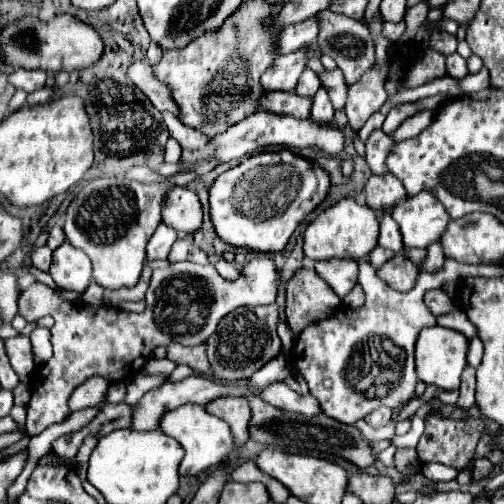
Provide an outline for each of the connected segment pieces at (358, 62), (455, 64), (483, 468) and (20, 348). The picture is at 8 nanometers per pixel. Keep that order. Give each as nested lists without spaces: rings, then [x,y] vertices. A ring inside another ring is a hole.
[[[320,11],[316,15],[316,21],[320,25],[320,33],[318,33],[318,49],[324,55],[330,55],[336,65],[340,67],[340,71],[344,73],[346,83],[356,83],[362,75],[362,71],[366,71],[372,63],[374,63],[374,41],[372,35],[368,31],[368,27],[362,21],[354,21],[354,19],[346,19],[344,15],[334,15],[332,11]]]
[[[452,53],[446,57],[446,67],[448,67],[448,75],[454,79],[462,79],[468,75],[466,59],[462,59],[458,53]]]
[[[482,457],[482,459],[476,459],[476,461],[474,461],[474,467],[472,467],[472,469],[474,469],[474,471],[472,471],[472,481],[476,483],[476,481],[488,477],[488,475],[494,471],[494,465],[492,465],[486,457]]]
[[[24,335],[6,339],[6,353],[10,357],[12,369],[16,371],[16,375],[20,377],[22,383],[28,383],[30,373],[34,369],[34,359],[32,359],[32,349],[30,349],[30,339]]]

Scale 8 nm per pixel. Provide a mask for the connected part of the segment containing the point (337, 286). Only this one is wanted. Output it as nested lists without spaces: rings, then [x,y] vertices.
[[[352,259],[342,261],[316,261],[315,271],[332,289],[336,295],[344,297],[358,283],[358,263]]]

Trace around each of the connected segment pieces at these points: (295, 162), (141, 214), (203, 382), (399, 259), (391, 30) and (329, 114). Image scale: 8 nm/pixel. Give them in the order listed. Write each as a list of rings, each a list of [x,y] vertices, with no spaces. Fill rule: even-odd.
[[[282,149],[280,153],[256,153],[252,157],[248,157],[246,161],[242,161],[238,167],[224,171],[212,185],[210,189],[210,215],[212,215],[212,223],[216,233],[220,235],[222,241],[230,243],[232,247],[246,247],[252,251],[282,251],[288,243],[288,239],[292,237],[292,233],[296,231],[296,227],[306,219],[308,213],[312,213],[320,203],[324,203],[324,199],[330,193],[330,175],[316,165],[310,159],[304,159],[300,155],[294,155],[288,149]],[[258,189],[268,189],[266,197],[256,197]]]
[[[102,177],[90,181],[66,211],[64,233],[70,245],[80,247],[92,261],[92,279],[104,289],[134,287],[146,261],[146,243],[158,223],[164,195],[176,187],[174,181],[140,183],[124,177]]]
[[[190,375],[186,377],[184,381],[178,381],[178,383],[162,383],[160,387],[148,391],[134,407],[134,413],[132,413],[132,429],[134,431],[152,431],[160,425],[160,419],[166,411],[172,411],[176,407],[182,407],[182,405],[188,405],[188,403],[196,403],[196,405],[206,405],[210,403],[210,399],[216,399],[218,395],[238,395],[242,397],[246,393],[246,387],[224,387],[224,385],[218,385],[214,381],[210,381],[208,377],[202,377],[202,375]]]
[[[398,251],[388,263],[378,269],[378,277],[398,291],[410,291],[418,279],[418,269],[410,259],[404,257],[404,251]]]
[[[404,19],[400,23],[388,23],[388,21],[384,21],[382,33],[386,33],[386,35],[382,35],[382,37],[388,39],[390,43],[398,43],[398,39],[402,37],[404,31],[406,31],[406,21]]]
[[[320,87],[318,93],[312,97],[310,119],[312,121],[320,121],[320,123],[330,123],[332,117],[334,117],[334,107],[332,107],[330,97],[326,95],[326,91],[322,91],[322,87]]]

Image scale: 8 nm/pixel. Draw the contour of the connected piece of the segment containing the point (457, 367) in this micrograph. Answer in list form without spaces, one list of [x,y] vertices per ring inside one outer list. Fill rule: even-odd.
[[[440,325],[426,327],[420,331],[416,339],[416,373],[418,379],[426,385],[436,385],[442,391],[454,391],[460,387],[460,373],[466,367],[466,351],[468,339],[454,331]]]

